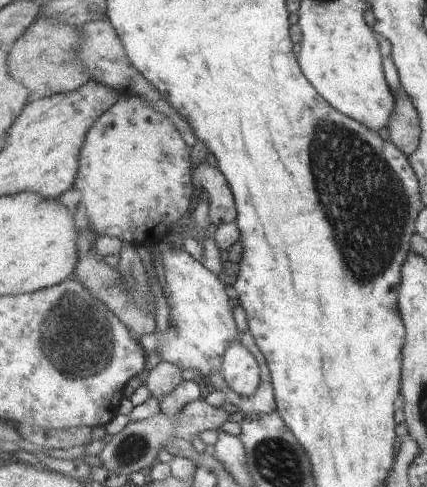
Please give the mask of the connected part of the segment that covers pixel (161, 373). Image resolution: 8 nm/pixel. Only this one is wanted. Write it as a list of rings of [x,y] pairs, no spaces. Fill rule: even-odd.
[[[164,361],[148,371],[144,377],[144,383],[150,395],[158,401],[170,395],[183,381],[182,368]]]

